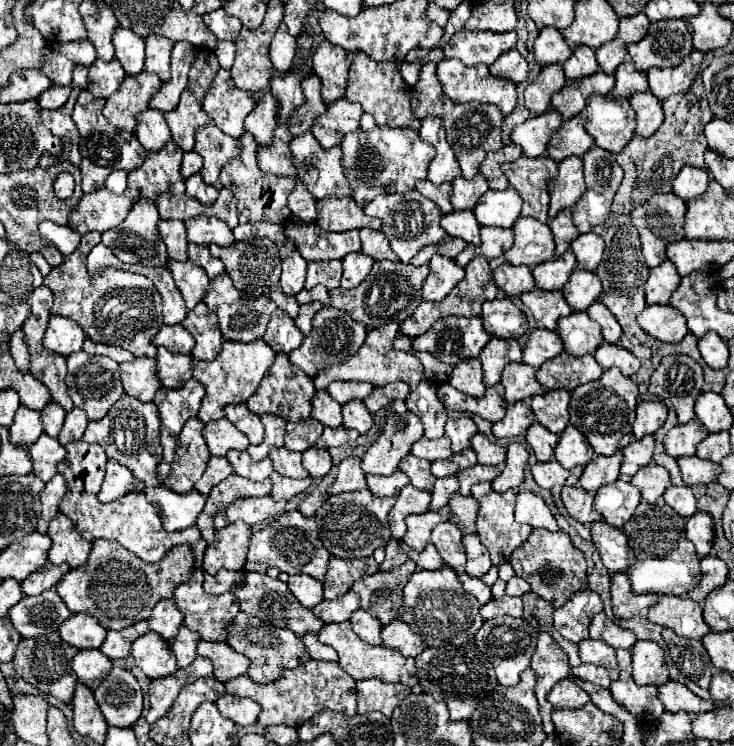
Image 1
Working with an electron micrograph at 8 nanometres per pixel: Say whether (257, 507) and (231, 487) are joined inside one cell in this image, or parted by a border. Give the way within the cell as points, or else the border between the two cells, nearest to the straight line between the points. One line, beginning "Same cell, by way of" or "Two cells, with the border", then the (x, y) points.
Two cells, with the border (215, 532), (213, 527), (214, 516), (226, 508), (226, 506), (229, 506), (234, 500), (270, 495)

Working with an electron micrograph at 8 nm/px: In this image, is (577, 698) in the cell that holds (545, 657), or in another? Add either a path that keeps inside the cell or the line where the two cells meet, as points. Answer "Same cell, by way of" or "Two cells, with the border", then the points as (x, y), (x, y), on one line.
Two cells, with the border (553, 709), (553, 706), (548, 702), (547, 699), (550, 690), (552, 690), (552, 688), (558, 682), (560, 682), (560, 680), (571, 678)

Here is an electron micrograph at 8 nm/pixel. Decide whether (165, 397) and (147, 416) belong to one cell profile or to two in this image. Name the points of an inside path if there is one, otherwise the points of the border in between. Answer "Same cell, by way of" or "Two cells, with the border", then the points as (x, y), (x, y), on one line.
Two cells, with the border (153, 401), (161, 420), (159, 441), (163, 448), (163, 454), (162, 461), (156, 468), (157, 479), (161, 483)

